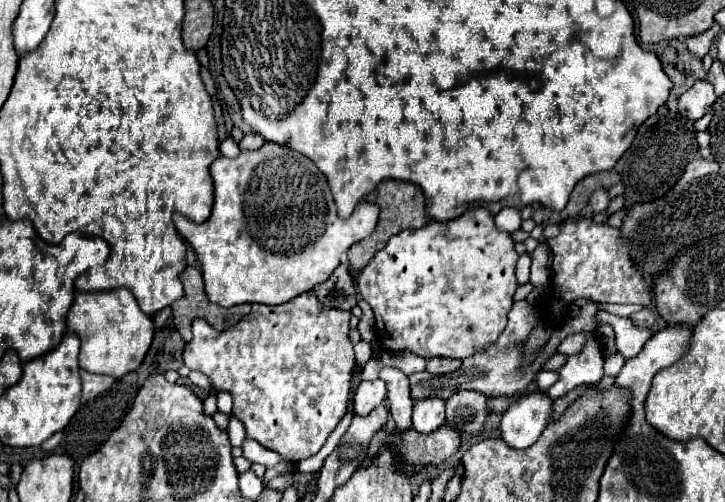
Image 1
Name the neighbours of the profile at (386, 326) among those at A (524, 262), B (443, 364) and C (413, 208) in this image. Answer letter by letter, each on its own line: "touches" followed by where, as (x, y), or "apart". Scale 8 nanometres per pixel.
A: touches (515, 271)
B: touches (444, 357)
C: touches (388, 240)

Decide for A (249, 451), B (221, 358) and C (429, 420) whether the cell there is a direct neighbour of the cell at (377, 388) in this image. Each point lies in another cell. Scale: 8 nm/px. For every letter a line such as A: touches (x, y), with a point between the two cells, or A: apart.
A: apart
B: touches (350, 399)
C: apart

